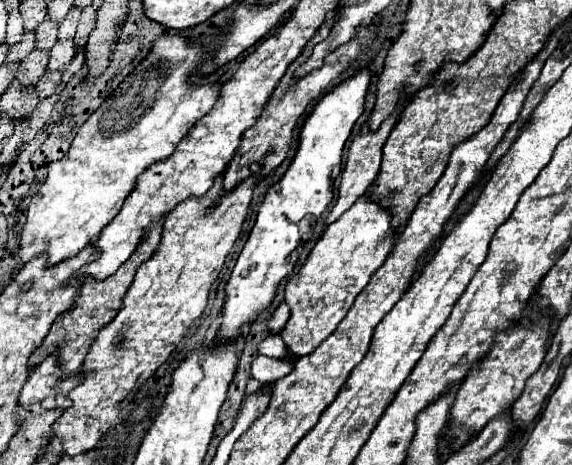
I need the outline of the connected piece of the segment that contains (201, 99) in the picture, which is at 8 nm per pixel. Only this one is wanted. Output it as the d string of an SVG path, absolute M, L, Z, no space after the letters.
M164 35L156 41L152 53L134 69L132 75L102 103L102 107L90 115L74 137L70 151L64 159L50 165L50 173L40 191L32 197L28 207L28 219L20 235L20 249L16 253L18 267L24 267L32 257L46 253L48 265L58 265L62 259L78 255L92 243L94 237L118 215L122 203L132 193L136 177L146 171L152 163L158 163L172 155L180 139L190 127L202 119L218 99L220 83L190 83L194 69L202 63L202 43L190 43L180 35Z

